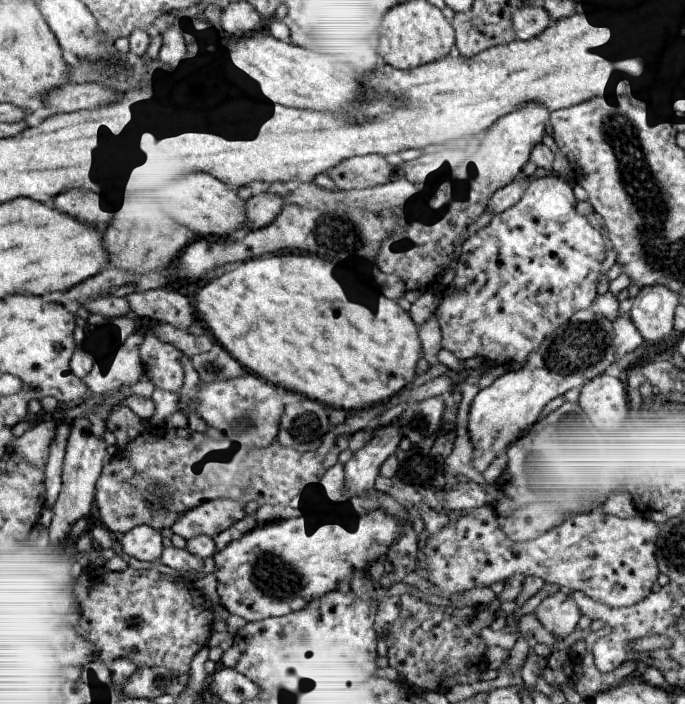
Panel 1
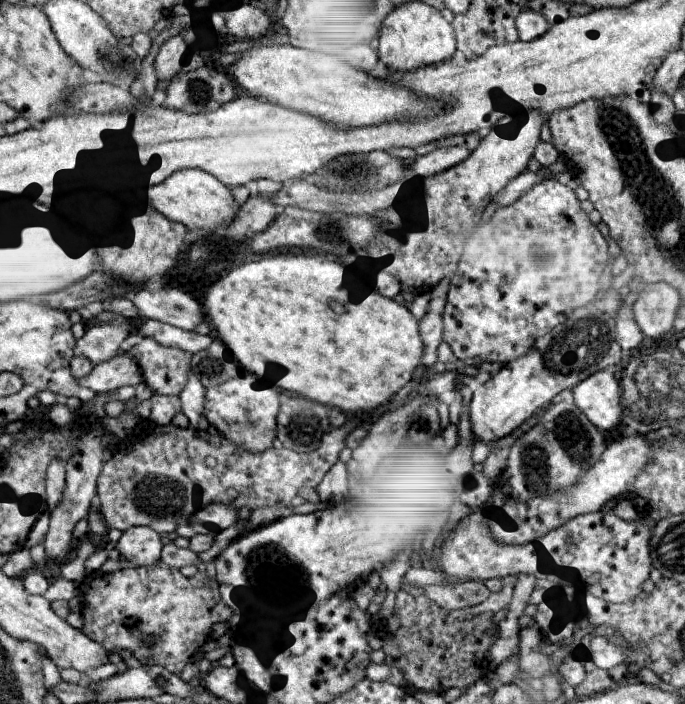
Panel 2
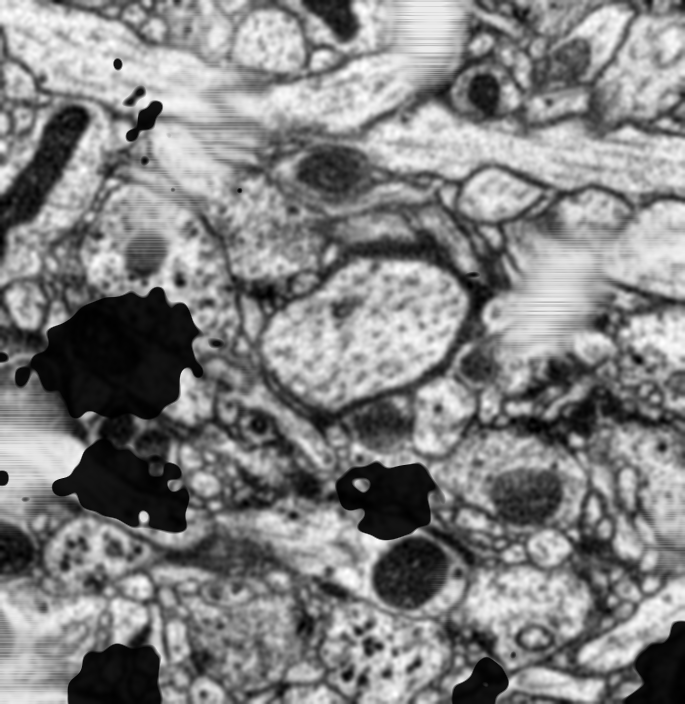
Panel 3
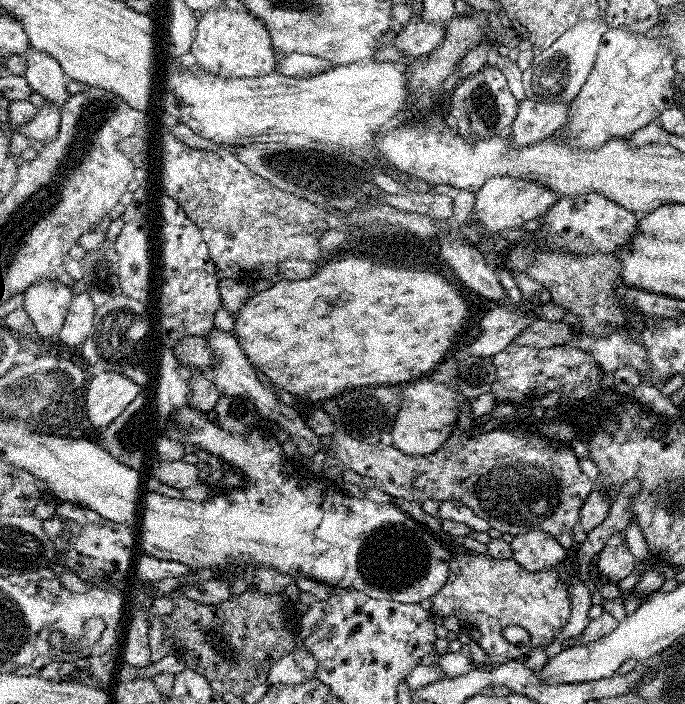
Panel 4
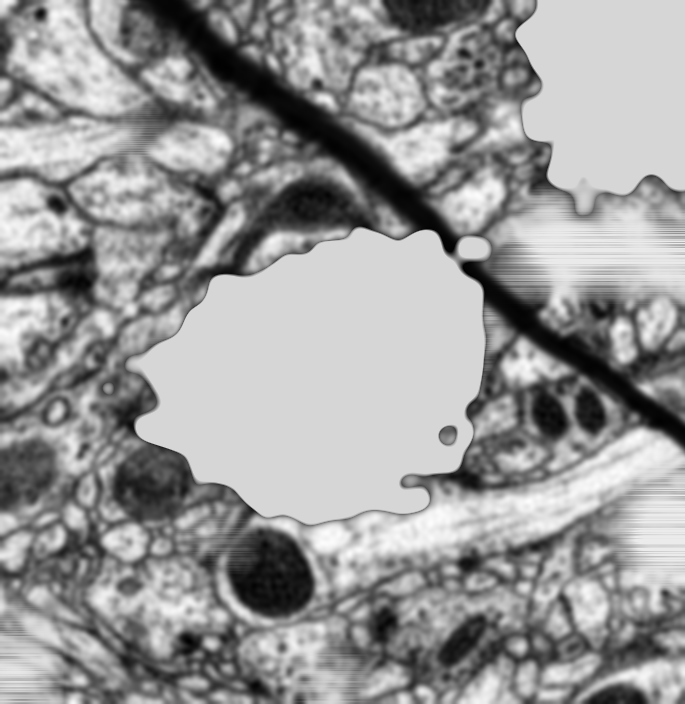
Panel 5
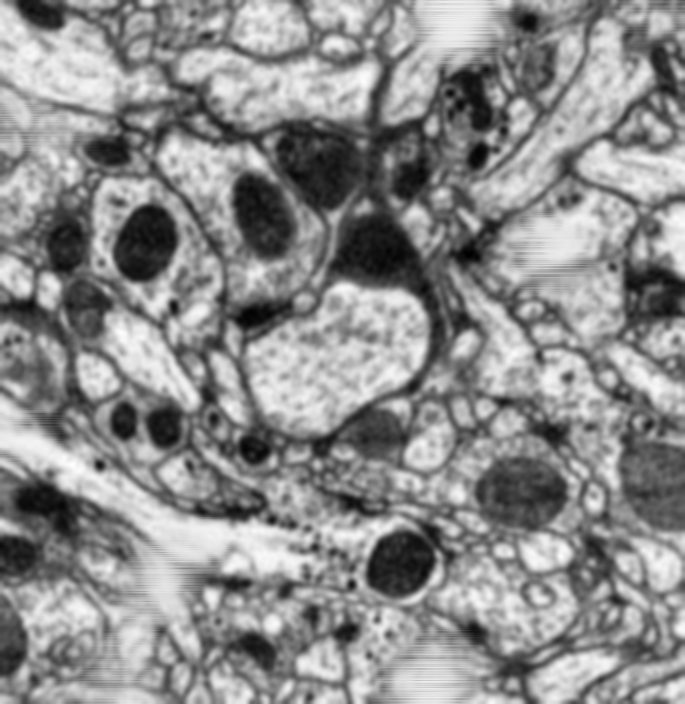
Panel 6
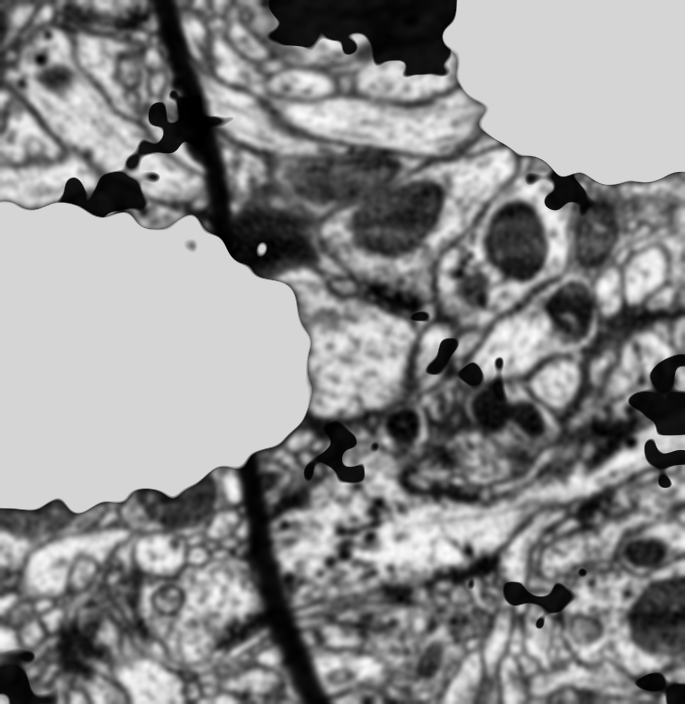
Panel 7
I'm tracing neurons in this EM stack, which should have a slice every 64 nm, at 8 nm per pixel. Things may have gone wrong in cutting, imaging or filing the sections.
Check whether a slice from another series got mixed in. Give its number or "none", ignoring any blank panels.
none

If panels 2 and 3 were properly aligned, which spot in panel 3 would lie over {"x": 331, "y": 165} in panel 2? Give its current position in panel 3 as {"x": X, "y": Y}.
{"x": 353, "y": 165}

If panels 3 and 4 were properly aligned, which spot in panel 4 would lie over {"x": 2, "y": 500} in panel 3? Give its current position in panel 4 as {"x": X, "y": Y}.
{"x": 10, "y": 504}

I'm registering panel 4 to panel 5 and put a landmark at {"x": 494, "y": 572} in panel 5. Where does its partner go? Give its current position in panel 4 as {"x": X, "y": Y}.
{"x": 194, "y": 584}

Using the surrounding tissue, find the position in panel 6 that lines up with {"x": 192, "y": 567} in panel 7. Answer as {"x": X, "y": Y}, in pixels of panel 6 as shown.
{"x": 510, "y": 564}

